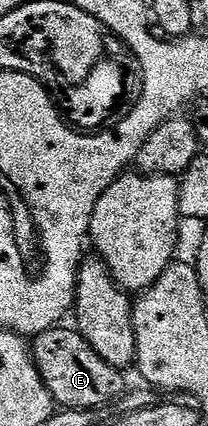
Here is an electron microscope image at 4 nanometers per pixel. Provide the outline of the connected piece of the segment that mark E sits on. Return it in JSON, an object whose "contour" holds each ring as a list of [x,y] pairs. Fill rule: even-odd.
{"contour":[[[59,324],[52,330],[45,330],[32,338],[32,357],[48,392],[54,397],[55,403],[63,410],[99,410],[102,406],[117,403],[127,389],[123,371],[108,364],[95,350],[82,339],[77,329],[65,330],[65,325]]]}

